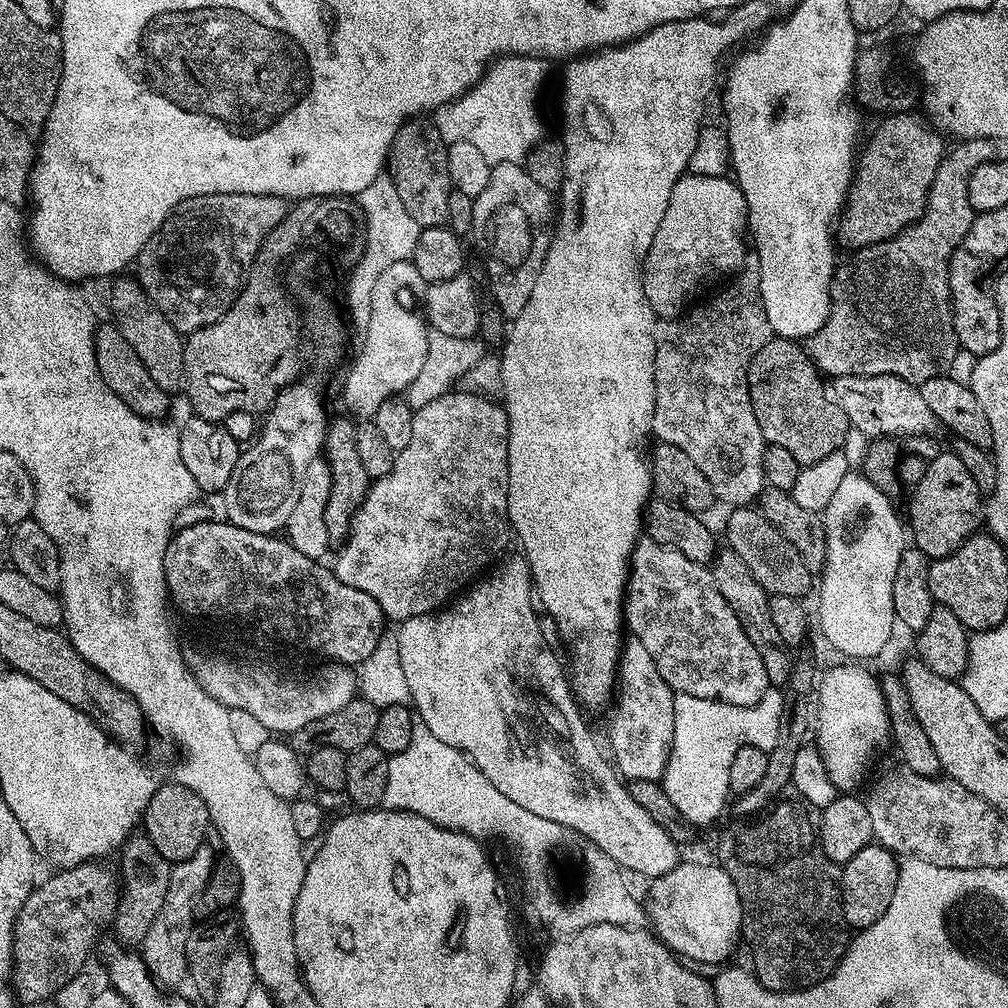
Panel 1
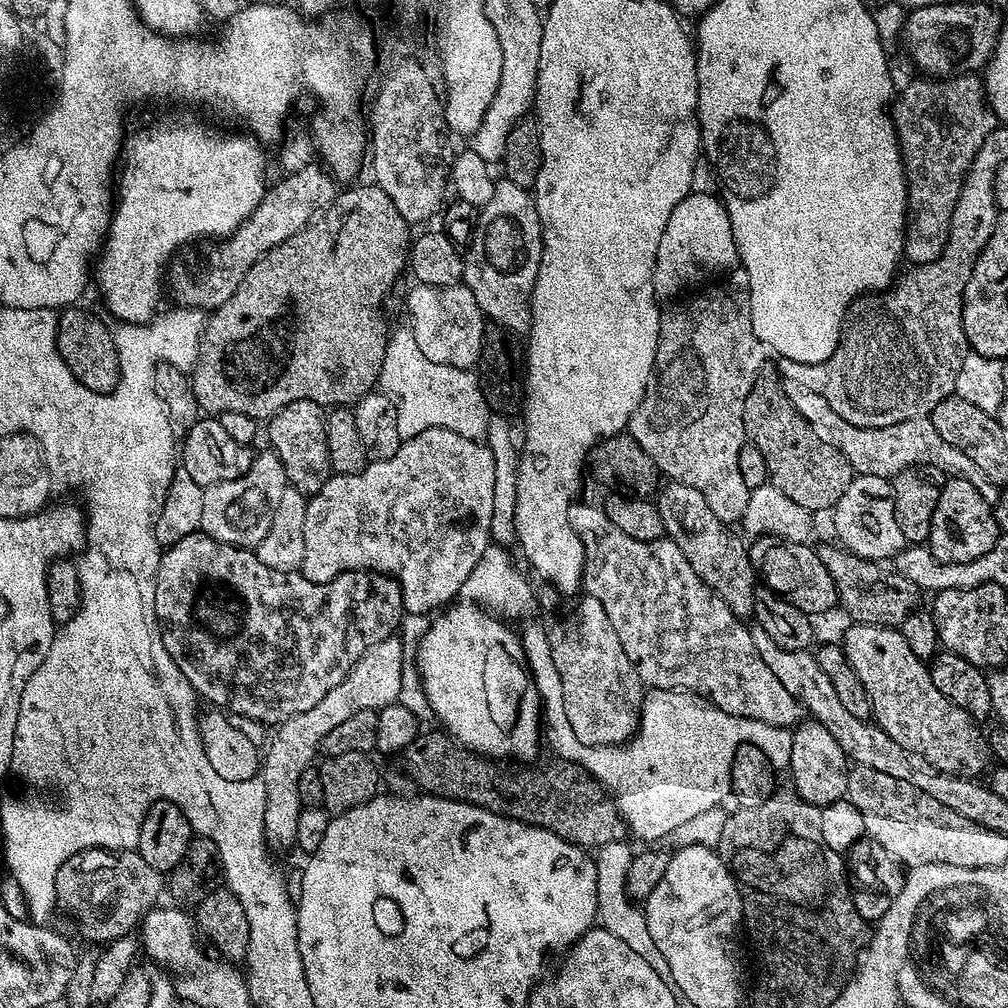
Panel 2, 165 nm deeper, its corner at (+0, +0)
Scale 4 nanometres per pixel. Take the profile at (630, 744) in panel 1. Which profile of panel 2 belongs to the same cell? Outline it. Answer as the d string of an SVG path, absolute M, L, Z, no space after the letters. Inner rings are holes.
M587 594L580 598L569 616L562 617L553 628L547 629L555 669L562 678L562 697L570 720L568 728L587 746L627 744L636 735L636 727L640 725L640 707L644 705L646 685L640 681L634 662L626 658L626 650L622 650L622 641L618 639L614 622L610 622L602 602Z

